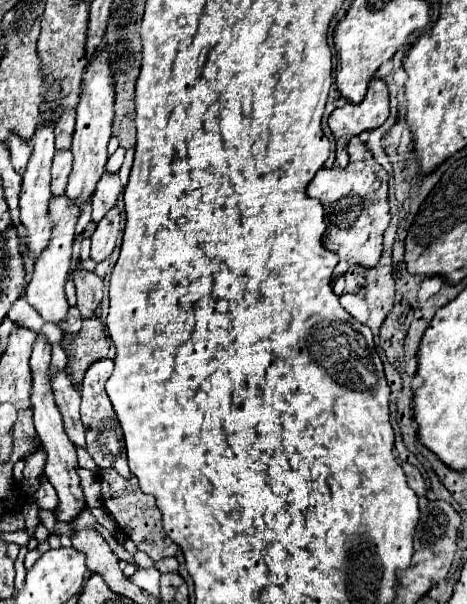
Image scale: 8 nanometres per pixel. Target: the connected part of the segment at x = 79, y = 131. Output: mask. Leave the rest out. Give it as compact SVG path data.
M99 49L95 59L89 63L89 67L83 73L83 91L81 101L77 105L77 125L73 135L73 171L69 175L67 191L65 195L69 201L73 201L79 207L79 213L87 205L87 201L93 197L95 187L105 173L105 163L109 159L107 155L107 143L111 139L111 123L113 123L113 87L111 87L111 69L107 65L105 49Z

